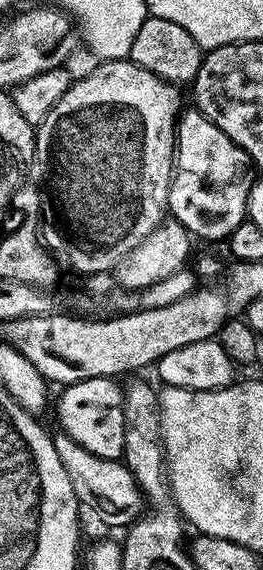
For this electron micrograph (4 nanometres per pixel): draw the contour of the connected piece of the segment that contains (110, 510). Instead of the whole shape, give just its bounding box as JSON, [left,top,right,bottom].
[54,432,145,530]

